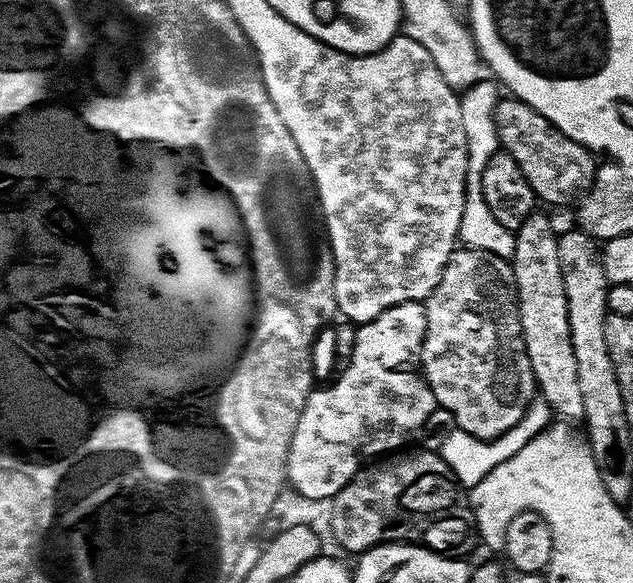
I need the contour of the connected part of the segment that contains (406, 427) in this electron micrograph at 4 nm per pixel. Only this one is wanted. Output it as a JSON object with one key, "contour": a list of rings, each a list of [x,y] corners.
{"contour":[[[412,300],[399,306],[391,306],[371,322],[357,328],[355,346],[347,370],[336,377],[330,388],[318,387],[310,392],[301,411],[295,434],[285,463],[288,483],[299,495],[309,499],[333,498],[351,482],[351,478],[366,462],[386,454],[404,449],[421,431],[433,416],[433,408],[438,407],[433,391],[421,371],[419,357],[421,343],[425,337],[425,305]]]}

